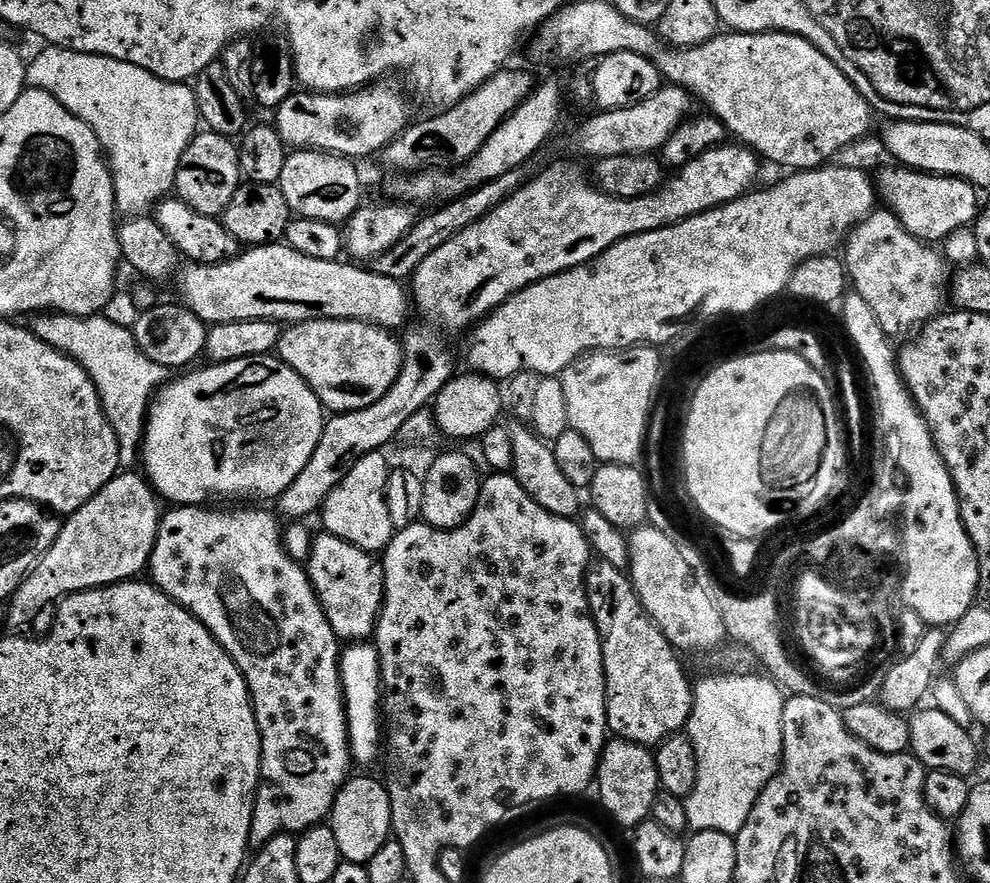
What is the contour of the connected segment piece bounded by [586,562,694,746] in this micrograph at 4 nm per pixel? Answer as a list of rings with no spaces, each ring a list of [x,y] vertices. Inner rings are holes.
[[[603,562],[597,563],[589,571],[586,577],[586,587],[588,590],[588,609],[592,611],[592,616],[596,620],[596,629],[600,631],[600,641],[602,642],[602,658],[604,659],[604,677],[608,683],[608,731],[613,737],[629,740],[635,744],[644,745],[644,738],[658,738],[658,746],[662,741],[683,733],[688,726],[688,719],[692,717],[692,701],[694,699],[694,684],[693,681],[688,681],[688,676],[684,673],[684,664],[681,653],[673,648],[672,643],[664,636],[664,631],[653,622],[648,616],[648,611],[642,606],[642,602],[638,598],[635,588],[632,586],[629,573],[627,571],[615,568]]]

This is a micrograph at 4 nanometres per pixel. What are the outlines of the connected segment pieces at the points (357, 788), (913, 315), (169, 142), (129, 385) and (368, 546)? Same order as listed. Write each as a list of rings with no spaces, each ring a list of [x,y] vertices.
[[[353,775],[340,792],[330,817],[330,827],[334,838],[338,838],[338,850],[349,864],[367,865],[378,850],[388,843],[393,835],[392,803],[387,787],[368,776]]]
[[[887,210],[873,212],[867,220],[852,229],[843,249],[845,252],[842,252],[846,276],[851,287],[852,284],[856,287],[853,288],[855,295],[860,296],[866,306],[870,306],[870,310],[874,310],[874,318],[878,318],[885,337],[907,337],[923,329],[925,324],[935,320],[945,311],[944,299],[947,301],[950,296],[950,265],[937,249],[935,252],[932,248],[935,247],[916,239],[914,234],[904,229],[899,218]]]
[[[55,46],[45,49],[37,60],[27,61],[27,87],[46,90],[59,104],[66,106],[66,110],[92,127],[110,165],[117,209],[121,213],[128,212],[124,214],[151,213],[175,189],[176,171],[182,162],[182,154],[198,135],[195,91],[187,83],[159,80],[154,74],[130,62],[122,62],[109,56],[95,56]]]
[[[65,312],[36,314],[31,317],[30,330],[39,340],[71,356],[86,370],[98,390],[106,418],[120,443],[121,465],[132,470],[135,464],[137,467],[142,452],[149,407],[156,393],[169,383],[170,372],[146,358],[131,327],[123,328],[106,317],[104,314],[67,316]]]
[[[383,451],[371,452],[362,457],[342,478],[342,482],[326,498],[322,509],[324,524],[329,533],[354,546],[363,552],[383,553],[392,541],[394,529],[390,510],[388,509],[388,478],[390,467]]]

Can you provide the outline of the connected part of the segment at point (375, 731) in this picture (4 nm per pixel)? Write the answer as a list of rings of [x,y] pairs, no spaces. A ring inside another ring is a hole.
[[[356,642],[353,643],[351,646],[345,647],[340,658],[340,677],[342,678],[342,682],[344,683],[345,707],[348,710],[348,743],[352,746],[353,761],[355,761],[357,765],[372,764],[376,760],[376,755],[378,755],[379,752],[381,755],[382,752],[382,685],[380,682],[380,653],[377,652],[375,647],[373,647],[373,645],[368,642]]]

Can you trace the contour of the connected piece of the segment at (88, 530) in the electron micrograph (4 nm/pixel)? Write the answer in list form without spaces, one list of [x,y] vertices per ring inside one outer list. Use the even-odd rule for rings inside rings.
[[[136,474],[117,475],[116,479],[110,481],[97,496],[90,498],[86,506],[71,513],[63,521],[54,546],[50,546],[48,553],[36,563],[36,567],[28,573],[27,578],[18,586],[18,590],[7,601],[8,624],[12,627],[9,629],[27,629],[44,606],[56,604],[65,596],[71,596],[73,592],[89,592],[92,588],[107,588],[109,584],[123,584],[139,577],[136,575],[147,569],[148,562],[152,558],[156,535],[160,529],[162,507],[160,508],[161,501],[151,483],[147,479],[139,480],[132,475]]]

